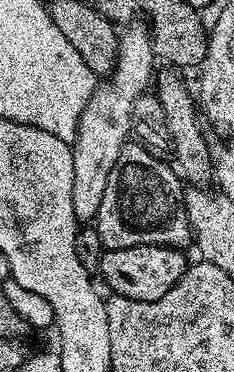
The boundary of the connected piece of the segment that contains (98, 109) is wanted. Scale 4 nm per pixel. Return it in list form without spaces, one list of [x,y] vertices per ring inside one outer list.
[[[137,18],[118,32],[118,58],[107,82],[101,83],[92,91],[90,102],[80,115],[76,138],[72,144],[74,158],[74,214],[77,221],[95,221],[102,206],[102,194],[110,182],[110,174],[122,154],[124,145],[132,136],[132,115],[134,102],[143,93],[149,91],[157,71],[158,57],[152,48],[152,34],[149,25]]]

